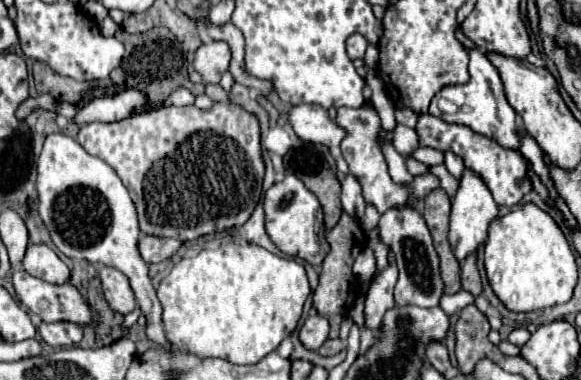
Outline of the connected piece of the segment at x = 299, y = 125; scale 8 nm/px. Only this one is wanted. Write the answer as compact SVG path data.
M294 105L288 111L288 121L294 129L294 133L302 141L322 143L328 145L330 153L336 159L338 175L340 179L348 175L348 165L344 165L344 159L340 157L340 141L344 139L344 129L340 129L320 105Z

